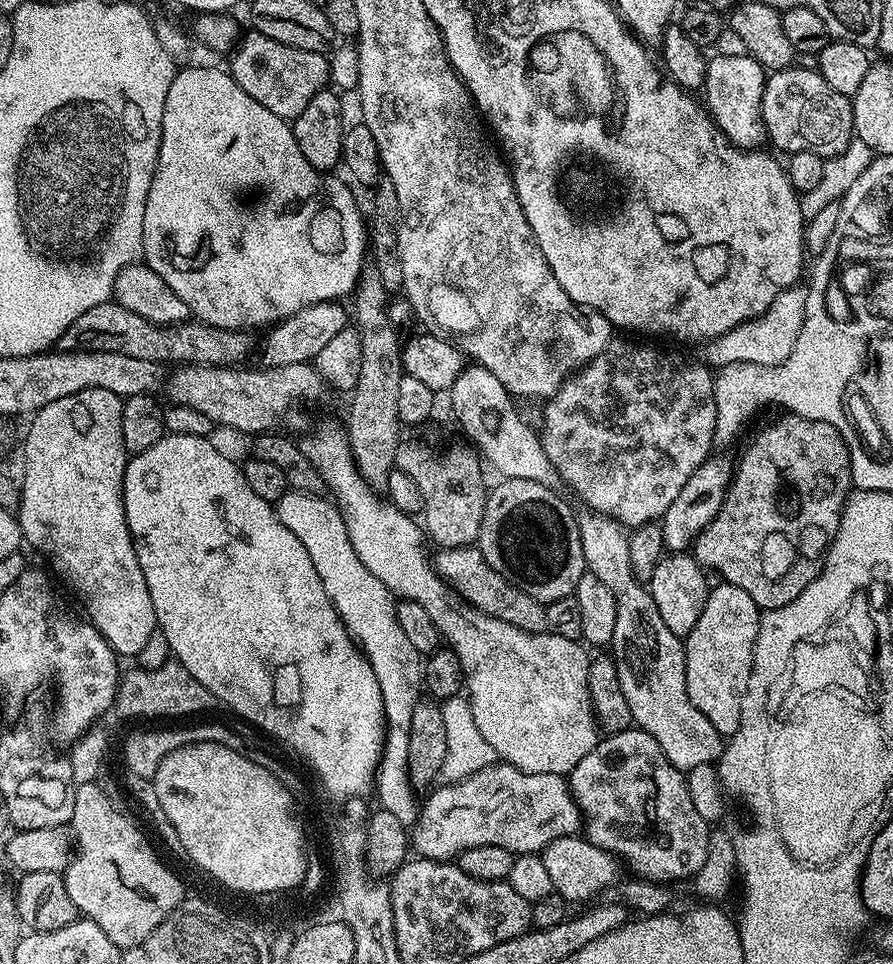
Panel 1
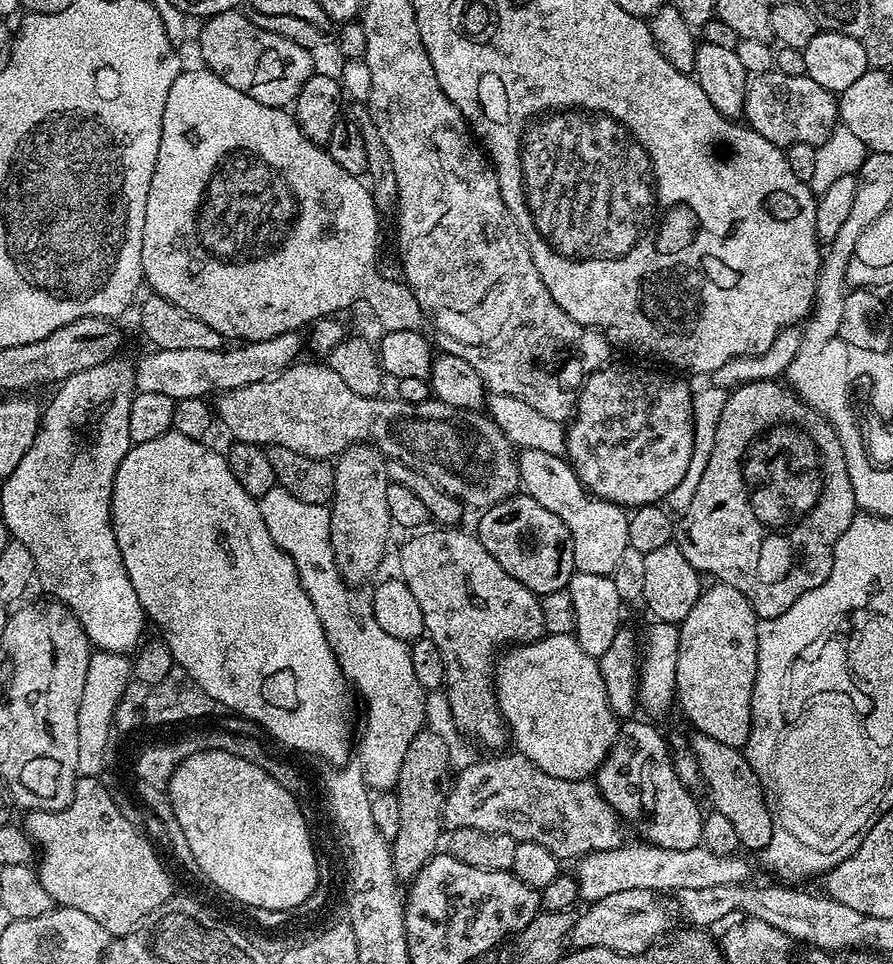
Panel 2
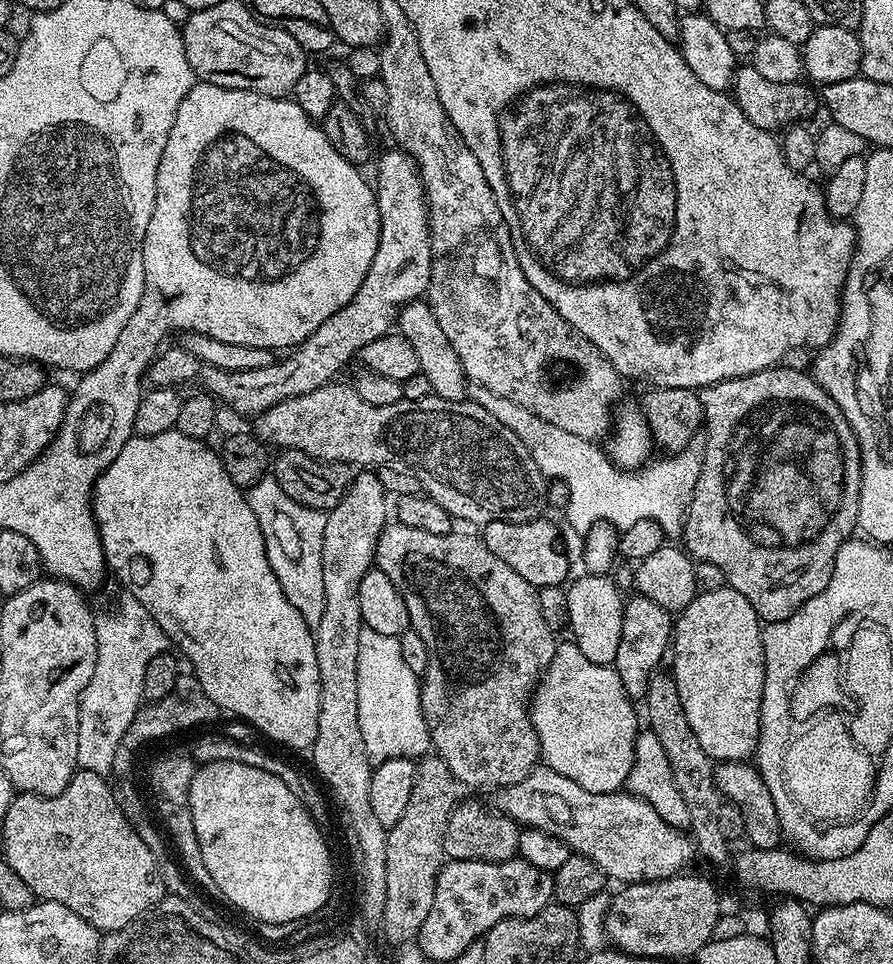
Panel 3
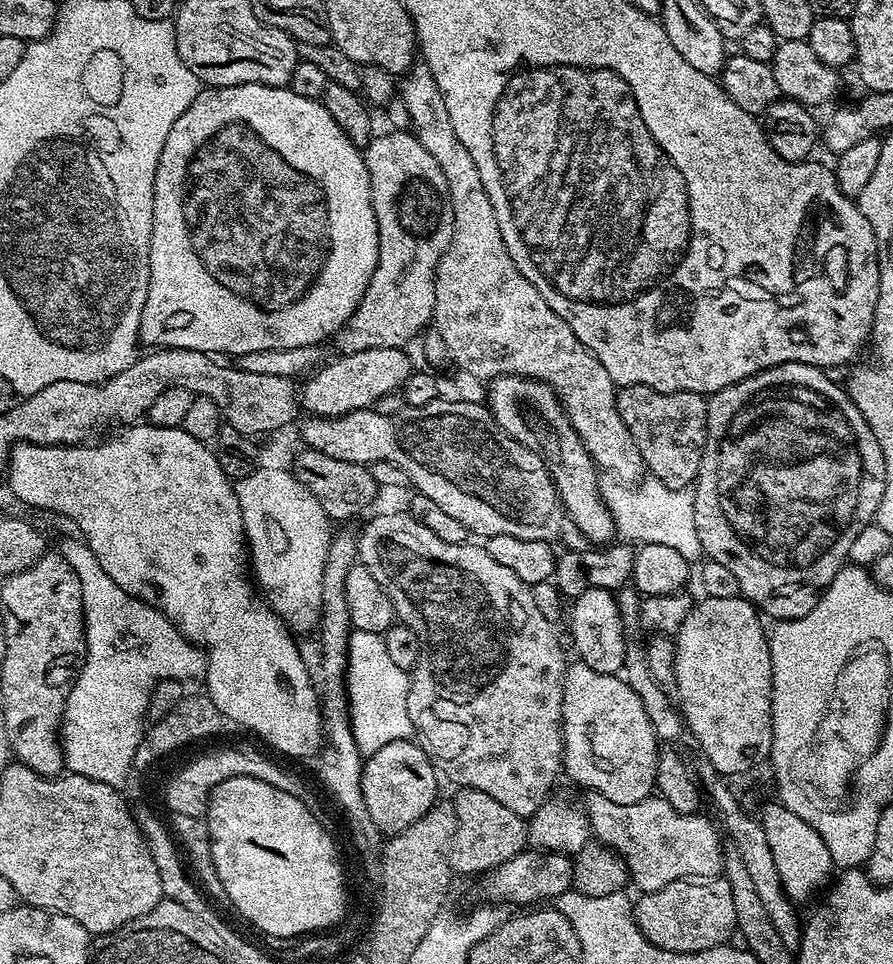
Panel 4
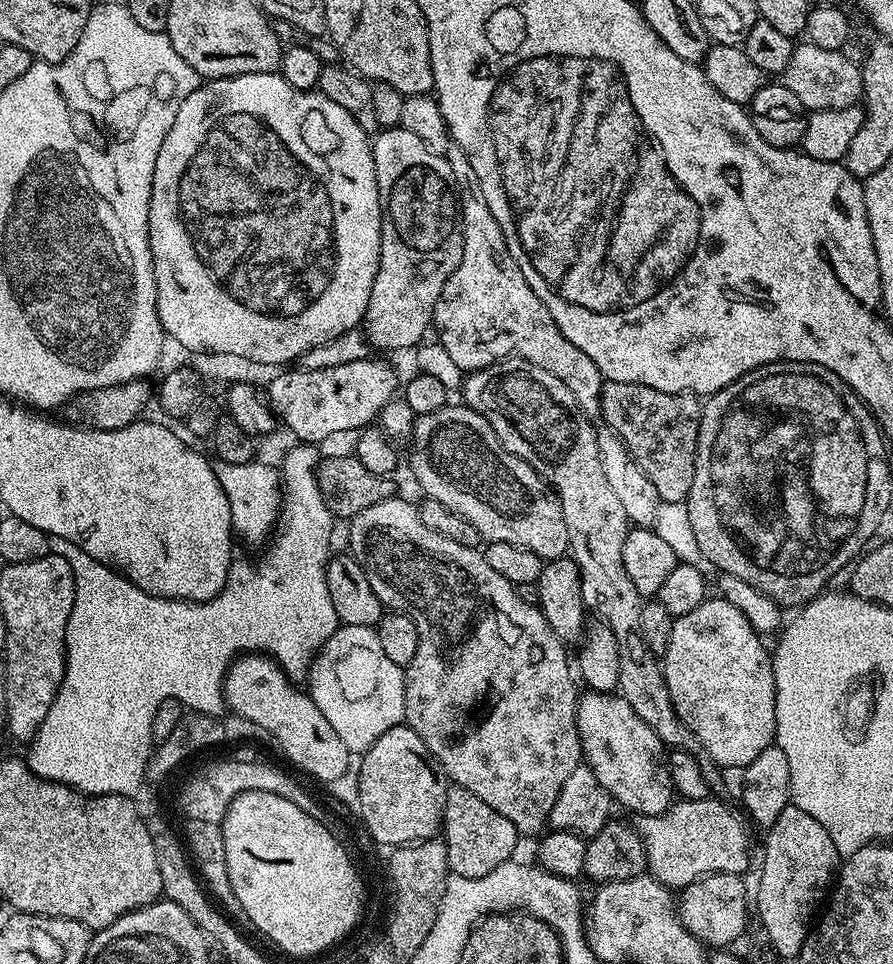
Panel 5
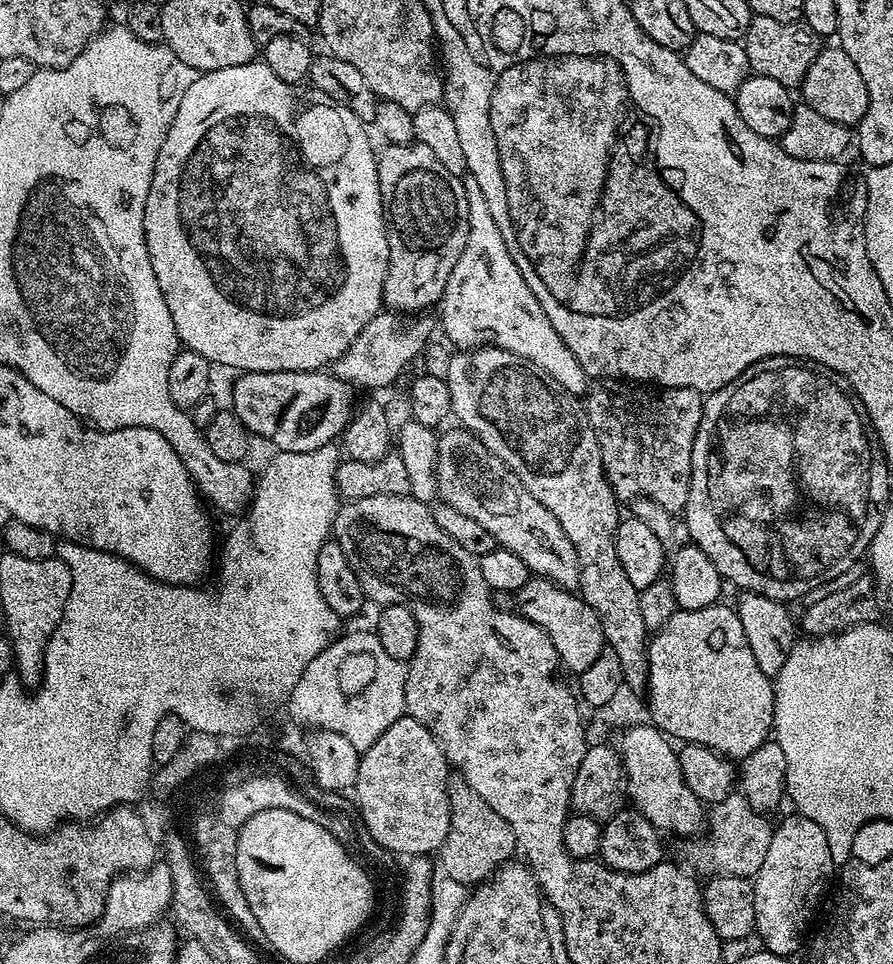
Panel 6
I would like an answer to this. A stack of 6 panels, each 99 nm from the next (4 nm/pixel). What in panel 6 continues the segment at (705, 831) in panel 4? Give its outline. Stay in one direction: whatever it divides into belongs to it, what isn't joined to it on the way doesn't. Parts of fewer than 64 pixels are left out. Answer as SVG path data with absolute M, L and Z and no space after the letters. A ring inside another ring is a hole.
M733 790L722 802L711 805L710 811L706 816L706 833L708 837L704 840L700 852L704 855L704 860L713 869L716 874L725 876L742 876L745 878L754 878L758 870L762 870L762 862L766 859L766 849L770 847L770 838L774 827L773 821L768 821L769 817L763 812L759 812L750 802L746 800L743 793L739 790Z

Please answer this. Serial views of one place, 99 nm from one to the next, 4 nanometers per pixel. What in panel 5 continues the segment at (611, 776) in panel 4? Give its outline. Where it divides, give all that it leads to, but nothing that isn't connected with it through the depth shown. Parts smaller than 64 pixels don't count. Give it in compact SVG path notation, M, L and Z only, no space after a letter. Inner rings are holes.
M585 691L576 701L576 725L580 739L580 751L583 763L590 770L594 770L594 778L612 795L613 801L630 811L636 812L637 817L657 816L672 807L674 803L674 789L672 775L668 773L668 758L664 741L634 714L630 702L626 702L616 692Z

